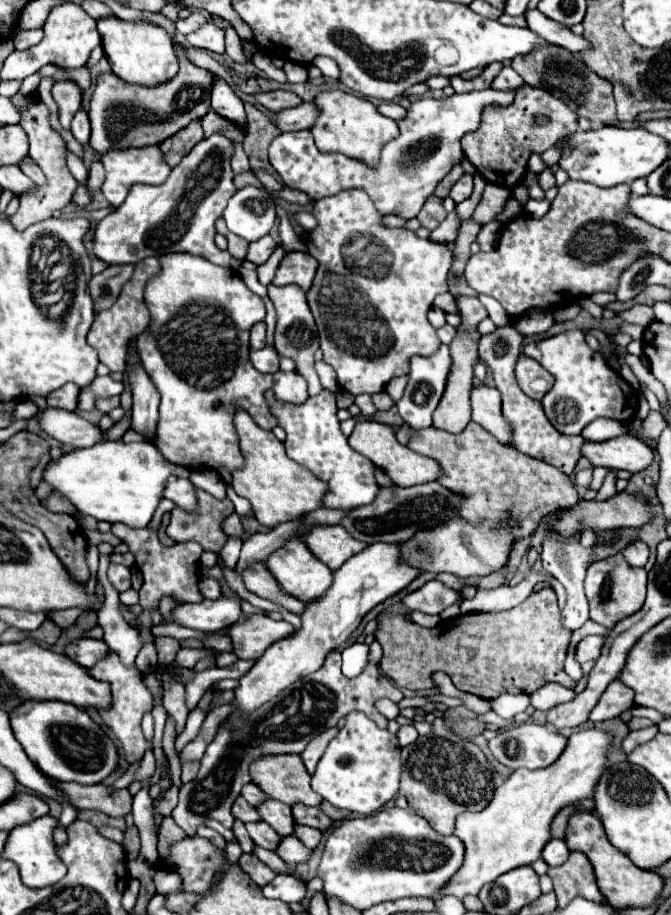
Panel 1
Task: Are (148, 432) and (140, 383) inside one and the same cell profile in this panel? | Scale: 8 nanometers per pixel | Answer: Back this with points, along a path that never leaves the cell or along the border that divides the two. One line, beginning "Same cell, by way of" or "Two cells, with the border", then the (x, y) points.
Same cell, by way of (143, 408)

